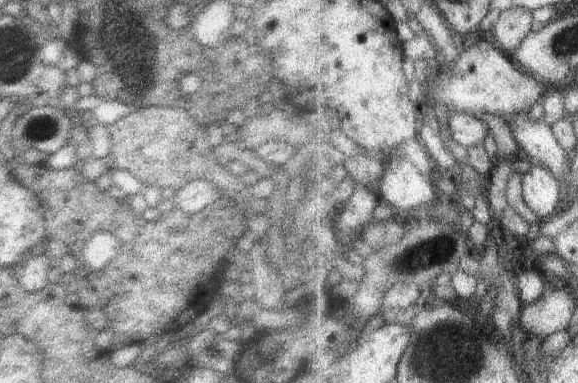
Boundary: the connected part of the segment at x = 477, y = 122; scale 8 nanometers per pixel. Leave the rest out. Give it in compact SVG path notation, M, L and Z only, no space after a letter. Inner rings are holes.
M458 112L448 117L447 128L454 144L469 148L483 143L488 135L488 125L472 114Z

